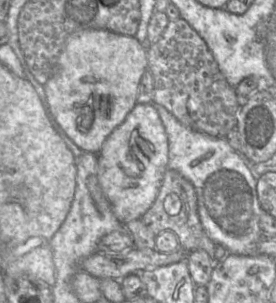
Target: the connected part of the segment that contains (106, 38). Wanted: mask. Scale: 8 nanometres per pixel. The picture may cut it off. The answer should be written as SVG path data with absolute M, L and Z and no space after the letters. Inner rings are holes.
M105 29L76 31L66 39L53 74L43 85L50 111L67 136L83 152L98 154L106 138L137 103L139 82L147 68L147 48L134 36Z

